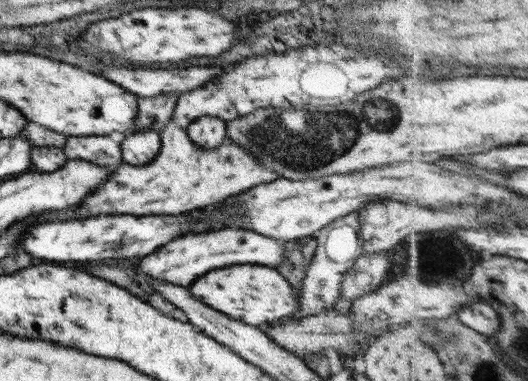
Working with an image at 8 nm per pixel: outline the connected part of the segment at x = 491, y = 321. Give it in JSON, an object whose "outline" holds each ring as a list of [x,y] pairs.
{"outline":[[[485,300],[467,303],[460,308],[459,318],[472,328],[481,332],[481,334],[491,334],[496,336],[500,327],[500,315],[492,306],[485,304]]]}

